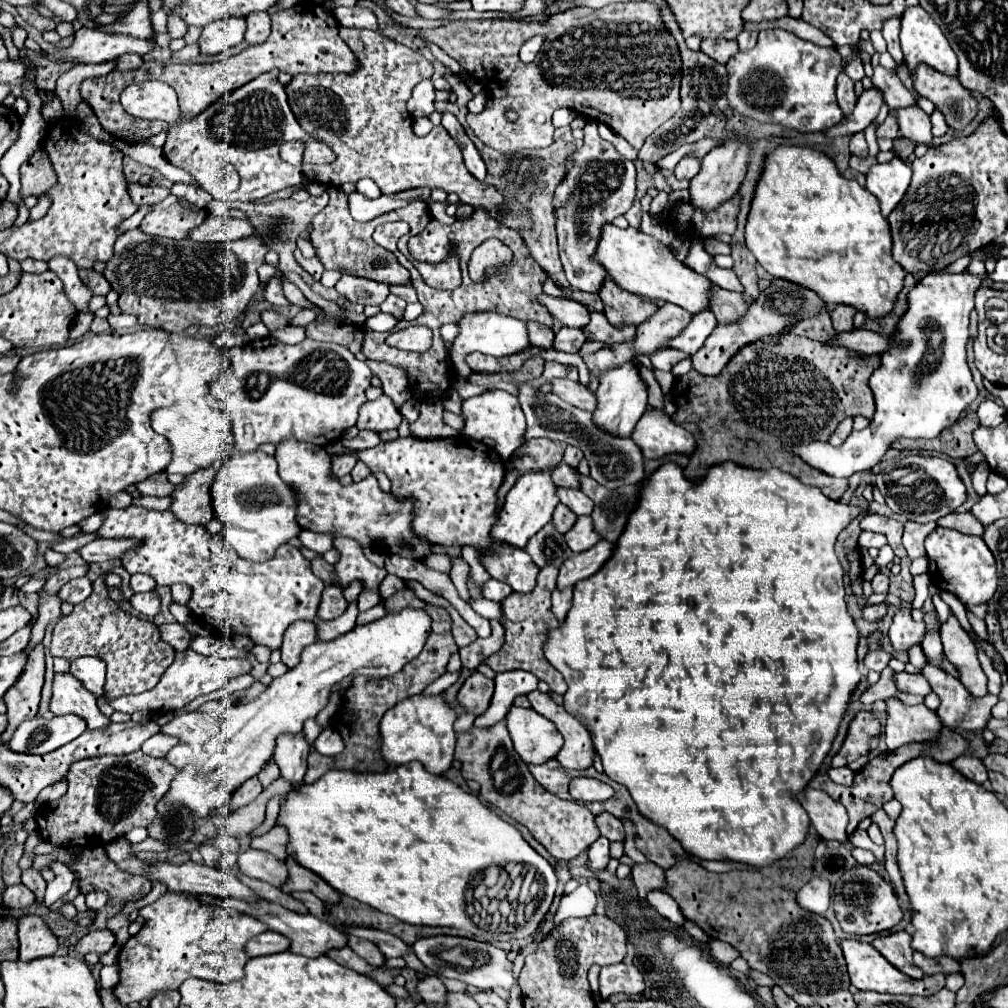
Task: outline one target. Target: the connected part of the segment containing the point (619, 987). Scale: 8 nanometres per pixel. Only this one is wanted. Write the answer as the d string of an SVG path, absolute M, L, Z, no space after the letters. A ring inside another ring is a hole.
M607 965L601 967L599 973L599 985L601 985L601 997L607 999L615 993L643 993L645 983L643 974L635 965Z

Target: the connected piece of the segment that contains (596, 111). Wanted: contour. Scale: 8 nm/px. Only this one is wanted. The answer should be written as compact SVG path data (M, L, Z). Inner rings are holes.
M649 1L611 3L603 9L575 7L549 17L547 25L525 21L449 21L441 29L425 31L425 35L475 79L477 69L483 71L491 99L483 113L469 113L467 123L485 145L501 153L549 147L555 131L552 114L559 107L569 107L585 119L605 123L631 147L641 149L645 139L681 107L679 47L667 31L659 7ZM533 33L547 33L547 41L533 63L521 63L519 47ZM643 73L657 77L641 79ZM507 109L519 113L515 123L505 119Z

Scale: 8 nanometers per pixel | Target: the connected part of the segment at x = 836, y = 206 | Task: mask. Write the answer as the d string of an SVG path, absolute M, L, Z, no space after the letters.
M777 147L775 151L769 153L767 163L765 163L765 171L763 171L759 183L757 183L757 191L755 191L755 197L753 197L753 203L751 203L751 211L749 211L749 219L747 219L747 227L745 227L745 241L747 241L749 251L755 255L755 259L763 265L763 269L771 277L787 279L795 285L801 285L801 287L813 291L827 305L849 305L849 307L865 313L869 319L879 319L879 317L889 315L895 307L897 295L903 289L905 273L903 273L903 267L891 255L891 247L893 247L891 231L889 231L887 219L883 219L883 215L879 211L879 201L865 187L861 187L857 181L843 179L841 173L837 171L835 163L827 155L823 155L815 149L809 149L809 147Z

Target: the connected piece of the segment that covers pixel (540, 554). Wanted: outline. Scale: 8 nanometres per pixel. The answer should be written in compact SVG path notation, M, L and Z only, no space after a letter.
M547 523L539 533L535 533L525 549L537 567L545 565L561 567L563 561L573 555L573 551L565 543L563 533L559 533L553 523Z

